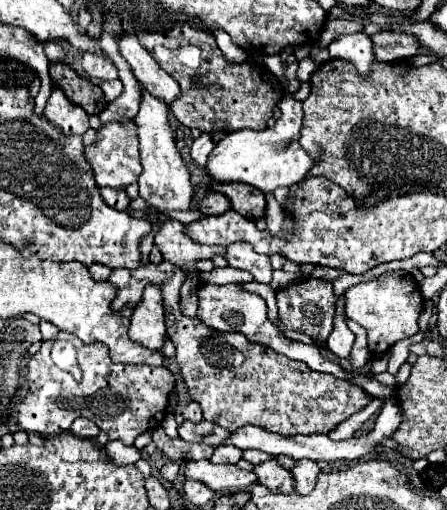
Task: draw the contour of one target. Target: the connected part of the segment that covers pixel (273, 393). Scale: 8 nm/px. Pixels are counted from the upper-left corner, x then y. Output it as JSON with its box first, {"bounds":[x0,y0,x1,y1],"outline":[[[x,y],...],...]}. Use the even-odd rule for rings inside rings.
{"bounds":[108,263,368,435],"outline":[[[148,263],[138,269],[112,269],[108,281],[118,287],[118,297],[112,309],[126,305],[136,307],[148,283],[160,283],[166,309],[168,337],[176,345],[176,361],[180,365],[190,397],[202,407],[204,419],[228,431],[244,425],[256,425],[280,435],[316,435],[330,433],[356,411],[368,405],[368,395],[362,387],[336,379],[328,373],[312,371],[306,363],[292,361],[270,347],[248,341],[240,333],[218,333],[204,327],[198,319],[180,315],[178,291],[184,283],[184,273],[172,263]]]}

